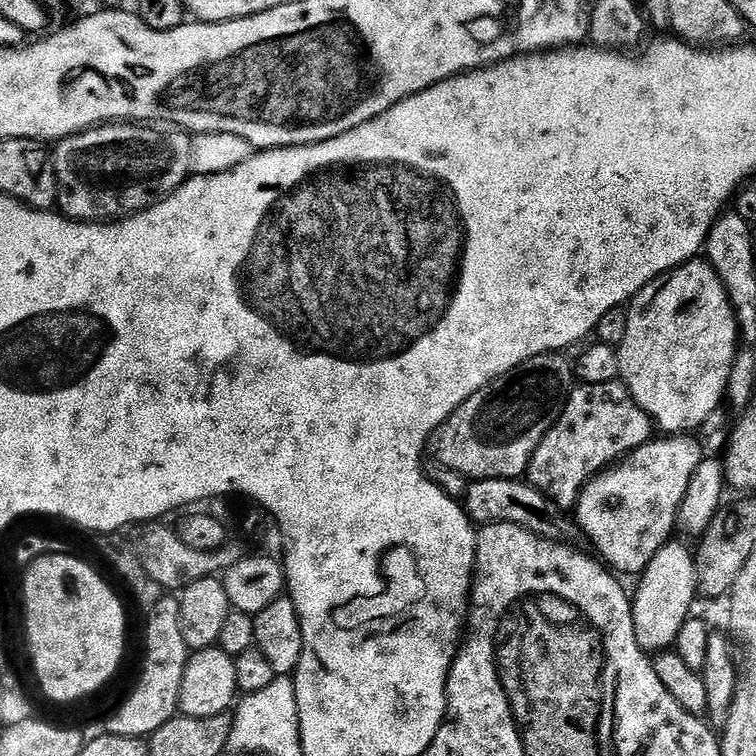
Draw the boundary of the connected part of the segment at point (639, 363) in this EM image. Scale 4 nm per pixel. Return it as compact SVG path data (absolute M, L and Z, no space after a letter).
M693 258L671 272L663 272L632 297L627 305L628 321L624 337L616 348L616 362L620 367L619 379L627 388L632 401L664 434L688 434L704 424L719 409L728 381L728 369L738 351L736 316L714 269L703 259Z

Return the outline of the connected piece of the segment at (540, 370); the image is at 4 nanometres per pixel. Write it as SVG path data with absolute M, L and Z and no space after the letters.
M560 354L535 356L522 362L514 370L494 378L489 384L482 386L482 390L470 394L470 398L466 398L462 406L455 408L450 418L446 418L446 422L432 433L430 452L433 452L435 462L457 471L469 481L521 479L528 471L528 463L534 450L552 427L565 399L566 389L569 387L570 364L564 358Z

